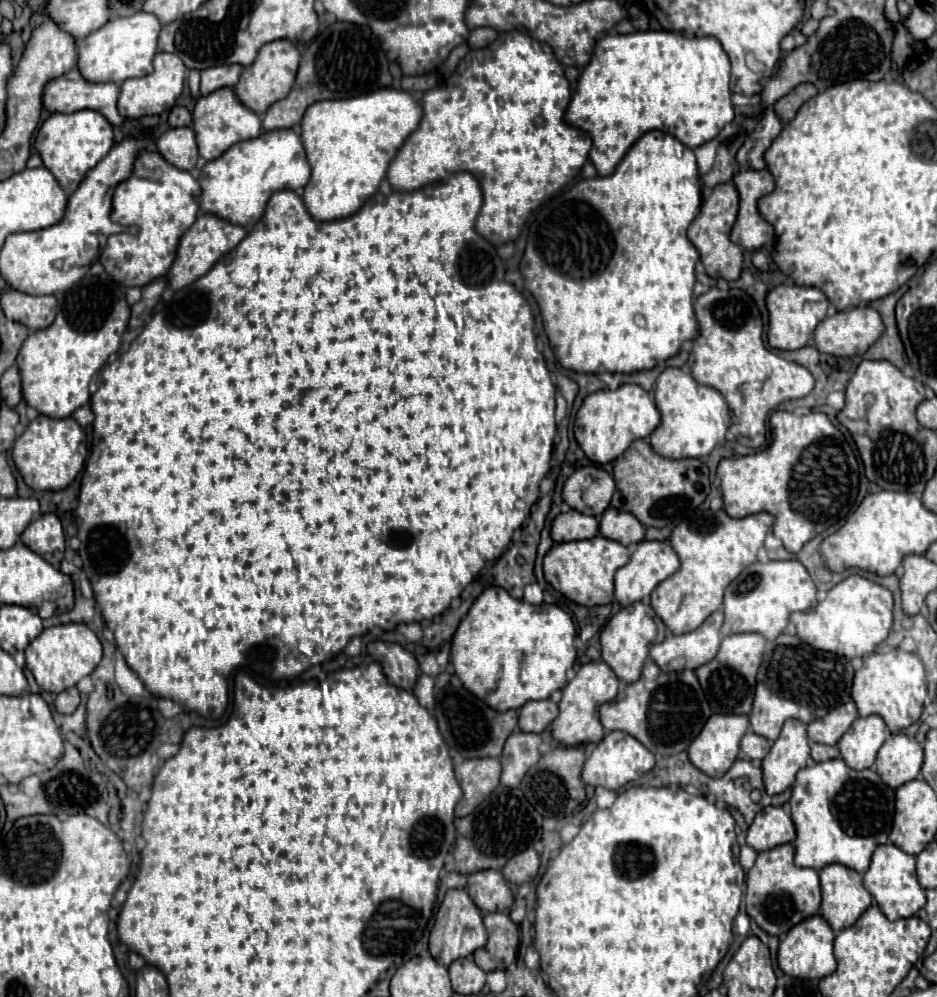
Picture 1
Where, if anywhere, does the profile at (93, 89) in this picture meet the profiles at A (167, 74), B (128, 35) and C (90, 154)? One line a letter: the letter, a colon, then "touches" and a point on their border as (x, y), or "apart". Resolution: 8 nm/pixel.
A: touches (116, 104)
B: touches (95, 80)
C: touches (90, 109)

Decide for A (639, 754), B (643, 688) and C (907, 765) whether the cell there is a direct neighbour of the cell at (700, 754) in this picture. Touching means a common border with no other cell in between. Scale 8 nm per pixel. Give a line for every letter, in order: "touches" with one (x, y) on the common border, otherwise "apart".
A: apart
B: touches (699, 731)
C: apart

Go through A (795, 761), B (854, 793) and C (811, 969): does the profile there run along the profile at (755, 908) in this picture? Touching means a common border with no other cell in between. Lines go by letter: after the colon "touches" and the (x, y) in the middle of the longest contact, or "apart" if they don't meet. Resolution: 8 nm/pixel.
A: apart
B: touches (799, 865)
C: touches (799, 923)

